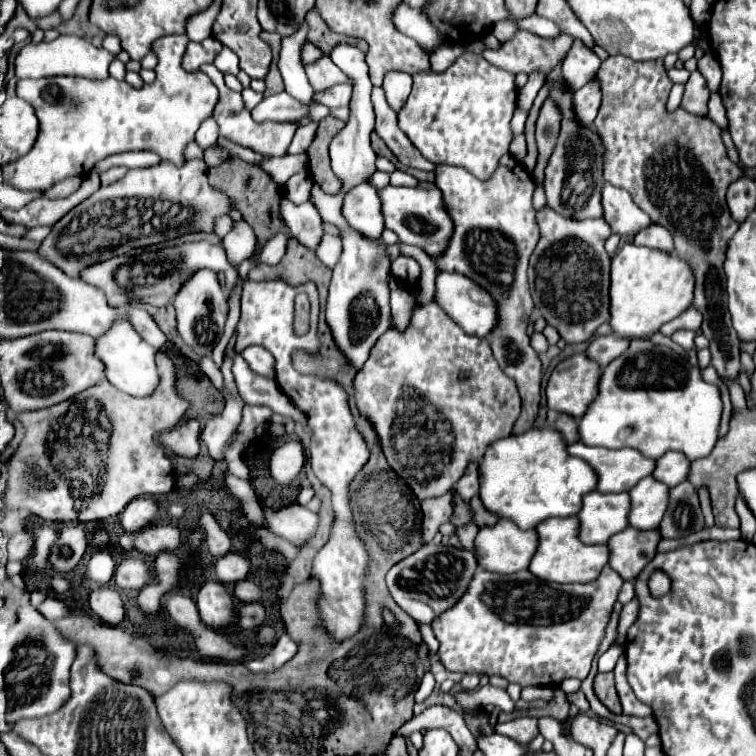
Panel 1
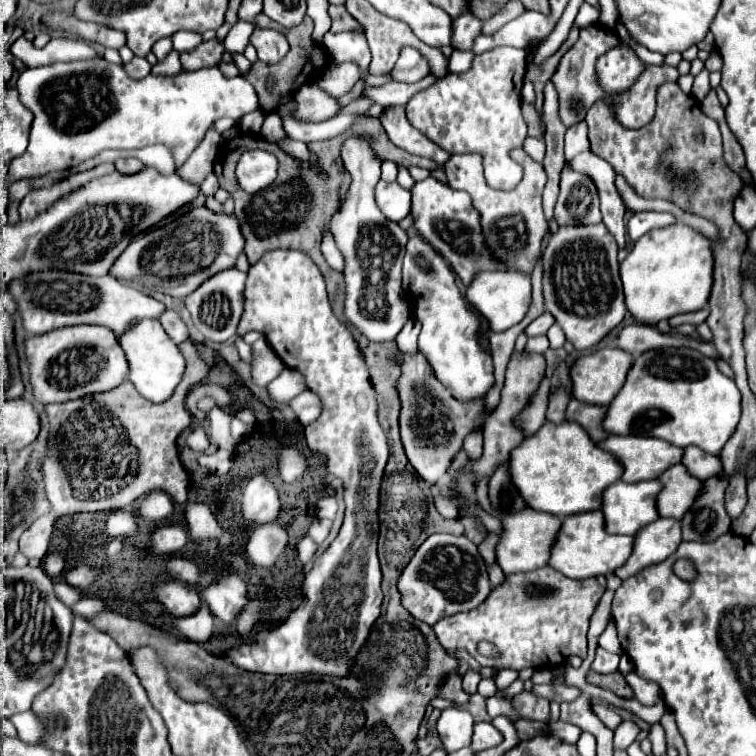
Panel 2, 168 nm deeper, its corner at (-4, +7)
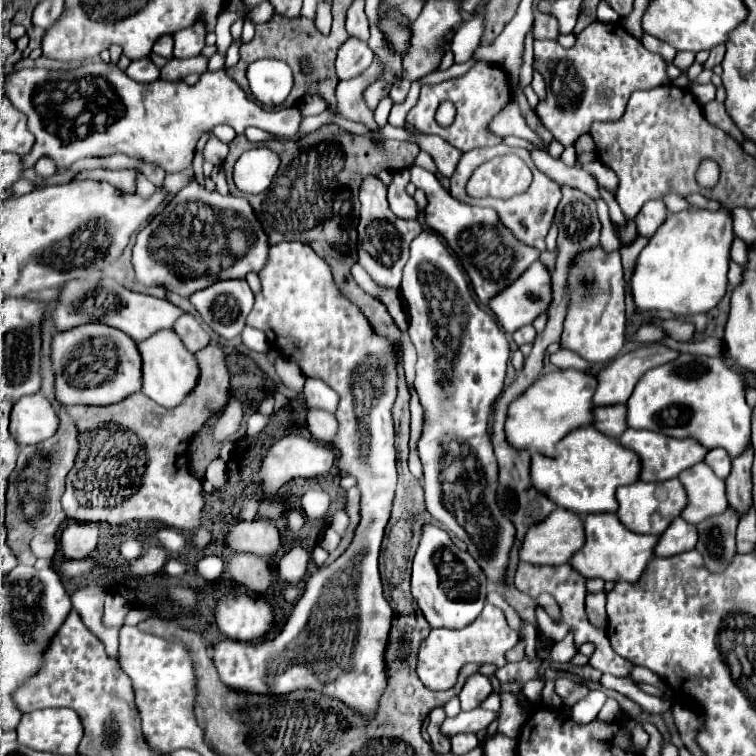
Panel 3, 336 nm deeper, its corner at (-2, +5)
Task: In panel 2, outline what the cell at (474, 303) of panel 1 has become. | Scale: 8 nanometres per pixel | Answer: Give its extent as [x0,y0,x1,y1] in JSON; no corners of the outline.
[465,271,531,331]

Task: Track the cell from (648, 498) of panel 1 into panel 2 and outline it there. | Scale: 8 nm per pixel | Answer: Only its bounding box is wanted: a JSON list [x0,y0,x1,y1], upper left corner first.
[657,465,701,519]

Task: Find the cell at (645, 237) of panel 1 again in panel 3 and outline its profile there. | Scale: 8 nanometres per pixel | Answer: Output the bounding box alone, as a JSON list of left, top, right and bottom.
[635,199,667,237]

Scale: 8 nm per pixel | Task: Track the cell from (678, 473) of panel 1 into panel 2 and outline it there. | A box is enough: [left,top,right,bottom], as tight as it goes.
[681,445,721,479]

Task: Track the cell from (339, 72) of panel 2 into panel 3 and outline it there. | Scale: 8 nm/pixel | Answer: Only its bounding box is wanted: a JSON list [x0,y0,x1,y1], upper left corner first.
[337,37,373,79]

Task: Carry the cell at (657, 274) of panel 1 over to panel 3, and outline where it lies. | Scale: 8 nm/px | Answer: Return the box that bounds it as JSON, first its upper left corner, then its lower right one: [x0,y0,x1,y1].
[631,207,733,315]

